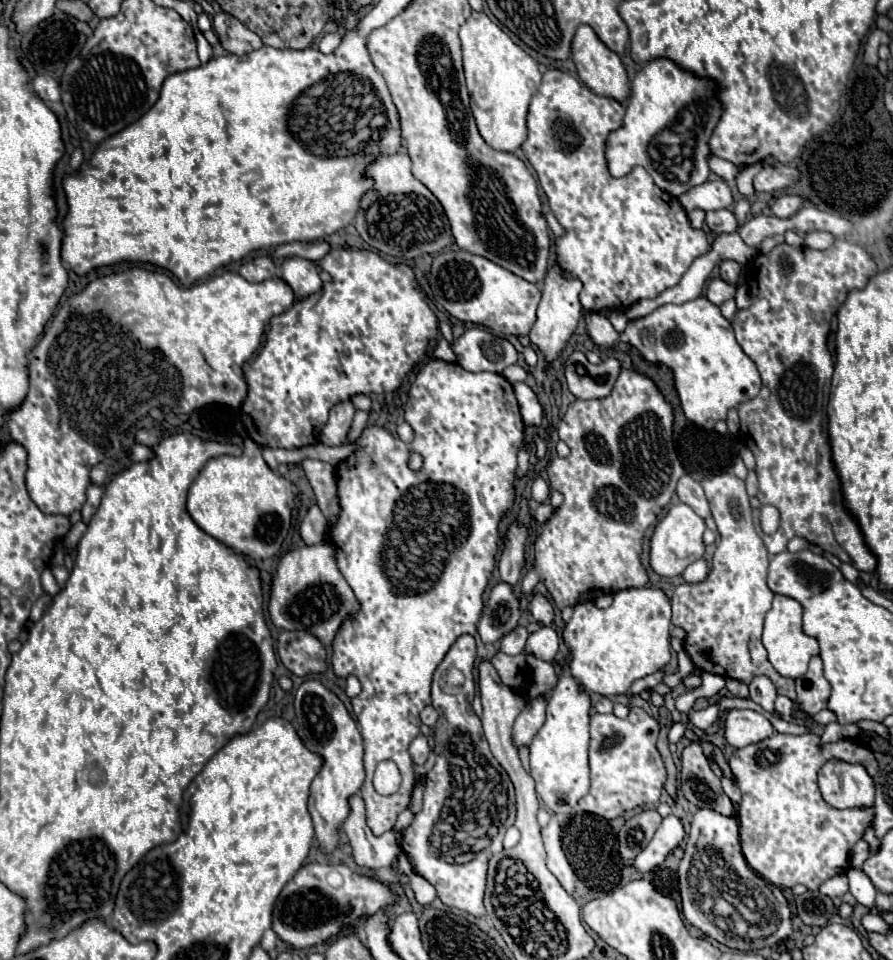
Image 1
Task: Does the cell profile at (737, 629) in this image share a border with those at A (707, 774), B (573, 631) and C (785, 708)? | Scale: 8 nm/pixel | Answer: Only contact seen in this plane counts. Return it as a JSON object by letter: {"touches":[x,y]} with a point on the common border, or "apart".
{"A":"apart","B":{"touches":[671,610]},"C":{"touches":[791,705]}}

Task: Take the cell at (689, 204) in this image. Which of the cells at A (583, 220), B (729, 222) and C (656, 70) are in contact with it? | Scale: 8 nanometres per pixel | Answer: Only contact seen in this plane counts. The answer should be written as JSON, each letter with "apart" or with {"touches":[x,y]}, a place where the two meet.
{"A":{"touches":[681,205]},"B":{"touches":[719,209]},"C":{"touches":[693,186]}}

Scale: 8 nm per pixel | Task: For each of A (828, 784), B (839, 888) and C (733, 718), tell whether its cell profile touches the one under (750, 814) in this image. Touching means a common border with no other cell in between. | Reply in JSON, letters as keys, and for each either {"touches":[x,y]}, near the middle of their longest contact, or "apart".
{"A":{"touches":[821,793]},"B":{"touches":[830,878]},"C":{"touches":[756,742]}}

